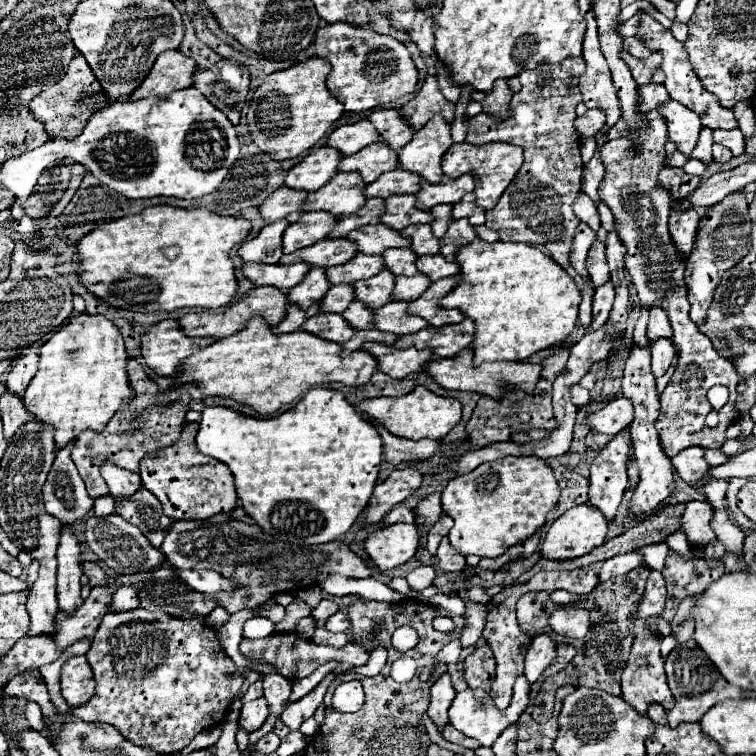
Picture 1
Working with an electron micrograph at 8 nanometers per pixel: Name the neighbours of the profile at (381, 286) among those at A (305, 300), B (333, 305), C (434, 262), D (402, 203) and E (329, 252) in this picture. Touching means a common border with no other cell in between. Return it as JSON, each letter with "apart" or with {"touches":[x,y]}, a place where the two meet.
{"A":"apart","B":{"touches":[353,291]},"C":"apart","D":"apart","E":"apart"}

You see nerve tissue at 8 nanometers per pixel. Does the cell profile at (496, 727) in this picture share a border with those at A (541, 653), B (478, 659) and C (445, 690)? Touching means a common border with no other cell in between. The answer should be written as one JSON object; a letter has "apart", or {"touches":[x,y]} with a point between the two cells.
{"A":{"touches":[526,680]},"B":{"touches":[478,688]},"C":{"touches":[449,707]}}

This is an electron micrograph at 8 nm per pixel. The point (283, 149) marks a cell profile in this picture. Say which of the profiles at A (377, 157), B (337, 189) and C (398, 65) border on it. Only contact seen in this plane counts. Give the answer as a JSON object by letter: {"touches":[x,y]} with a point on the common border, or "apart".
{"A":"apart","B":"apart","C":{"touches":[326,84]}}

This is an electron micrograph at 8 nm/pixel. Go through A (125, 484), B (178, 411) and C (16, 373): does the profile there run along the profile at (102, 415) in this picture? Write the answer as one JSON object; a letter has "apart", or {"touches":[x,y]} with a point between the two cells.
{"A":"apart","B":{"touches":[118,410]},"C":{"touches":[33,375]}}

